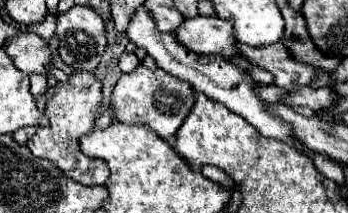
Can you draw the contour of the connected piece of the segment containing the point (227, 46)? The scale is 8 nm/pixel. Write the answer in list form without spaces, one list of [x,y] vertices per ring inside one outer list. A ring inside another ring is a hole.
[[[187,17],[183,23],[173,31],[179,45],[195,53],[207,55],[223,55],[225,59],[239,55],[233,47],[235,35],[231,31],[231,23],[219,17]]]

